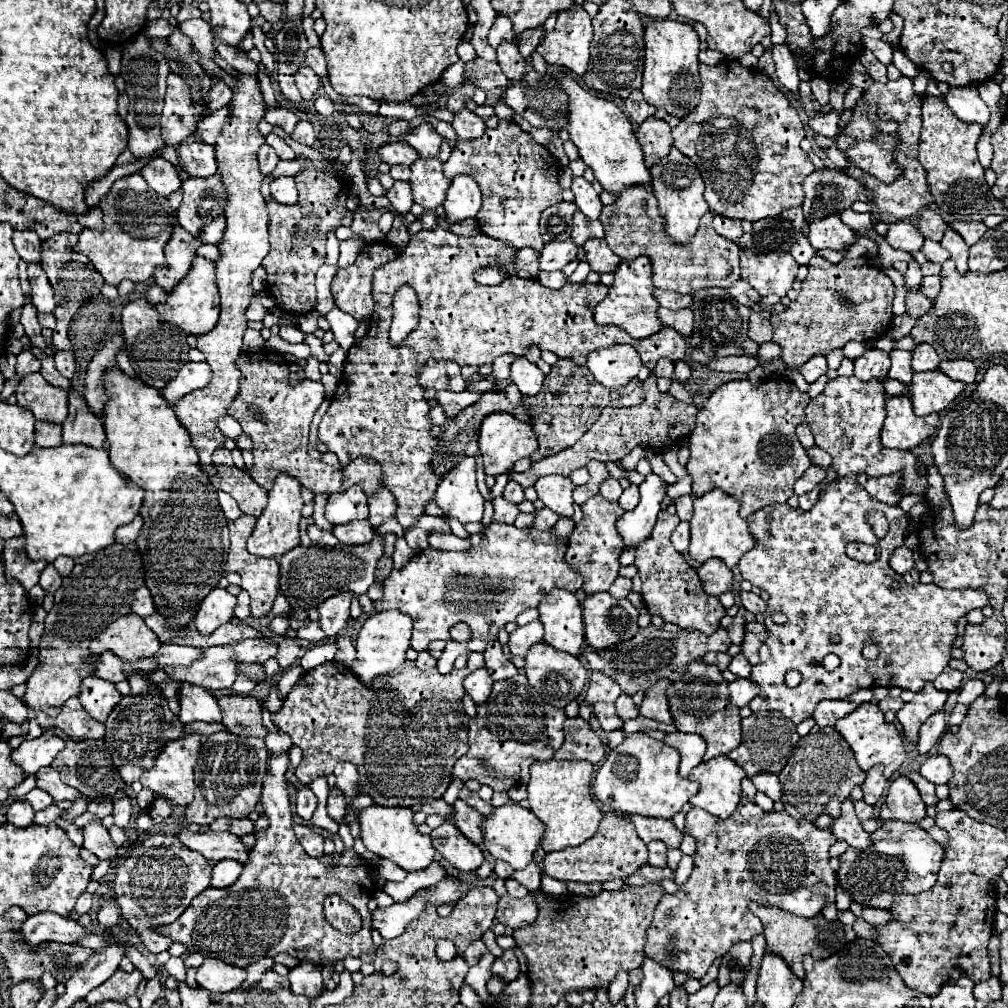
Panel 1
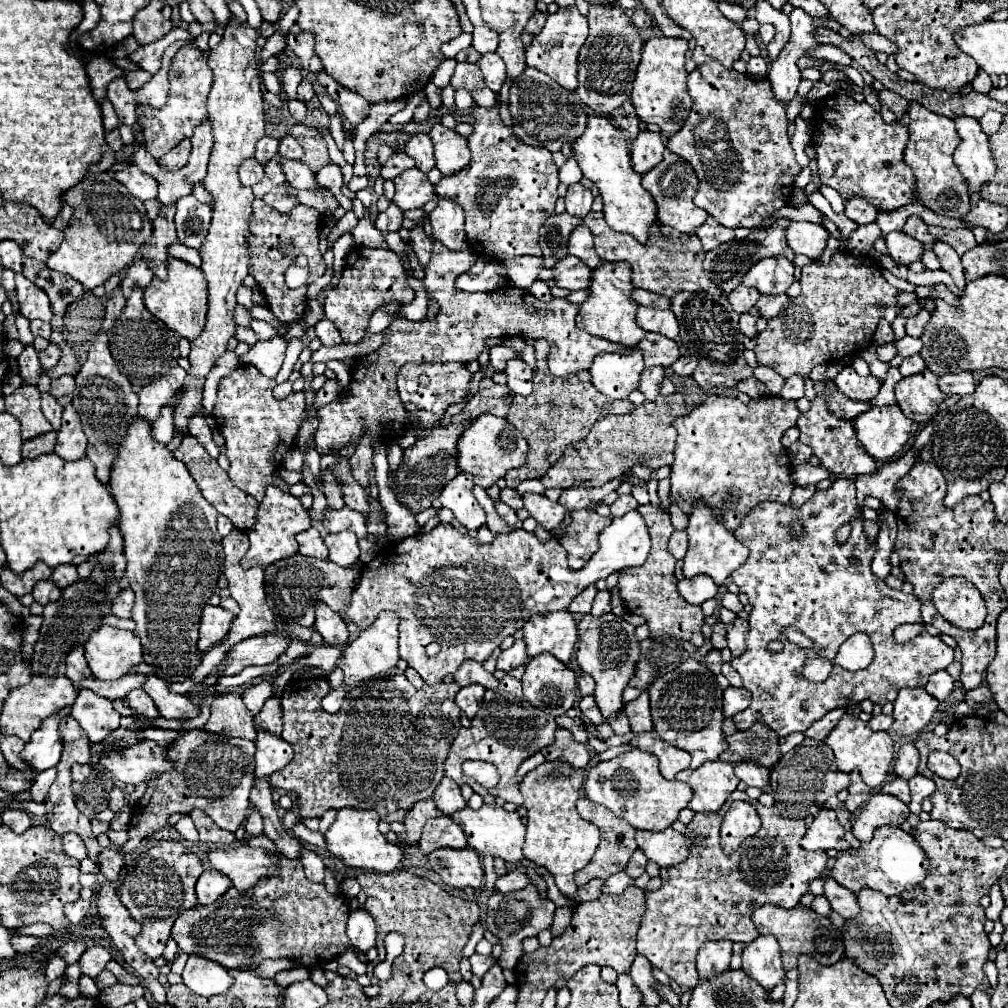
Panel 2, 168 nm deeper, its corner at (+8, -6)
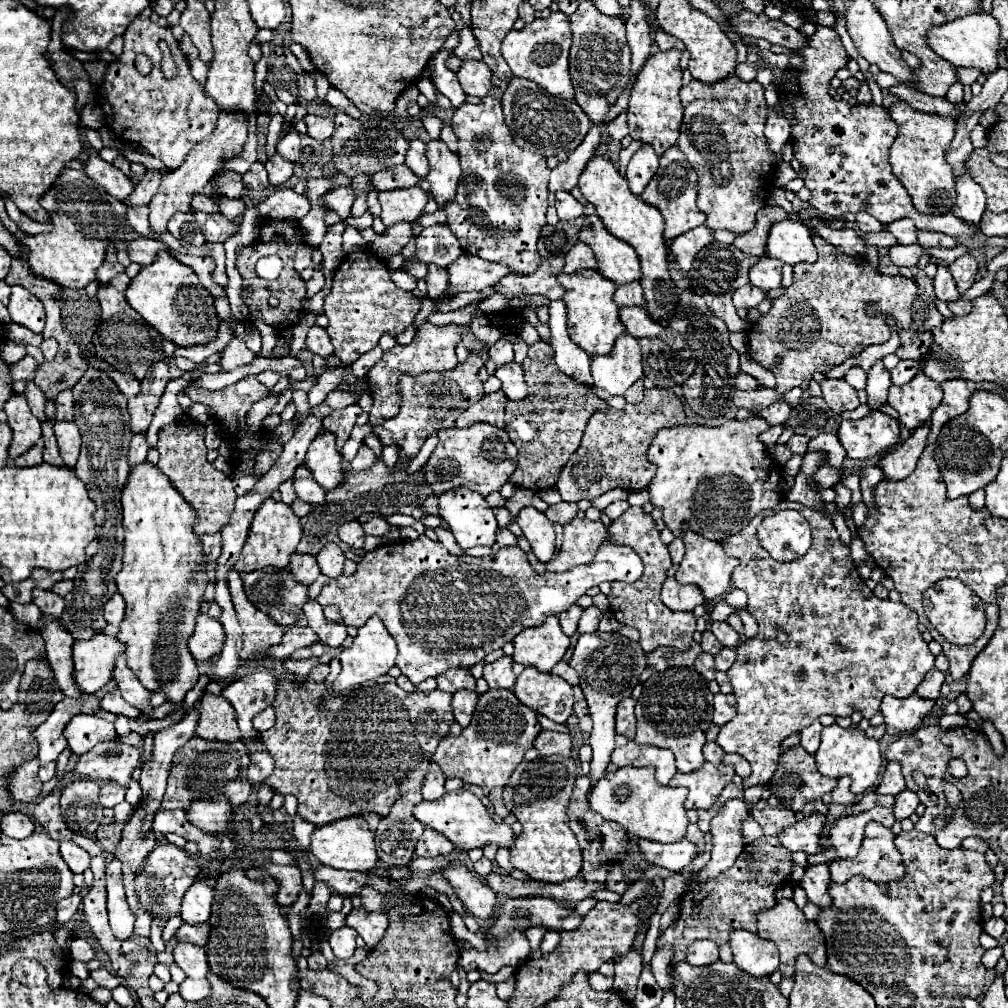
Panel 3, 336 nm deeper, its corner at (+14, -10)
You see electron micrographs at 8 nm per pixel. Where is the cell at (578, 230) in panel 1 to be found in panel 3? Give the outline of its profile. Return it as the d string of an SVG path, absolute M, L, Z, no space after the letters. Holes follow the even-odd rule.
M576 242L576 244L572 246L572 250L566 254L564 272L566 272L566 274L574 274L576 270L582 270L582 268L596 270L596 258L594 258L594 252L592 252L586 244Z

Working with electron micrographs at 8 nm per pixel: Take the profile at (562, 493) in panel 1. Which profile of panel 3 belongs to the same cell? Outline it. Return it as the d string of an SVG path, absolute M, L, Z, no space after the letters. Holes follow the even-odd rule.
M522 508L516 516L518 526L524 532L524 538L530 542L536 558L546 564L554 554L554 526L548 522L544 512L536 508Z

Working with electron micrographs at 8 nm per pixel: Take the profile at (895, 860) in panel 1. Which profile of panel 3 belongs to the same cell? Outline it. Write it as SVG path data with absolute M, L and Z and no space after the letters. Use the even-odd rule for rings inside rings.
M870 822L864 828L864 840L860 846L860 852L856 858L852 860L836 860L834 864L830 864L830 876L832 882L846 882L852 876L864 876L872 882L892 882L892 880L900 880L904 876L904 864L902 864L902 856L894 846L894 834L890 828L878 824L878 822Z

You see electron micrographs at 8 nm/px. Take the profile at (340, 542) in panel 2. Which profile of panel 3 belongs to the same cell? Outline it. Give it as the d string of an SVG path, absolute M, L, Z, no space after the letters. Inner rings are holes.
M334 542L326 544L320 550L320 554L316 556L316 560L318 560L318 566L320 566L322 574L326 574L328 578L342 576L342 566L344 566L346 558L344 558L344 552L338 544L334 544Z

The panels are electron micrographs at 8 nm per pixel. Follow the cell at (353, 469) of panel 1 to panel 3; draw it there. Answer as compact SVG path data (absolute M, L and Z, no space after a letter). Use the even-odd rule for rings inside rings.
M300 466L296 468L294 472L294 490L296 490L296 496L308 504L324 504L326 500L326 492L320 488L320 484L316 484L316 480L312 478L310 470L306 466Z

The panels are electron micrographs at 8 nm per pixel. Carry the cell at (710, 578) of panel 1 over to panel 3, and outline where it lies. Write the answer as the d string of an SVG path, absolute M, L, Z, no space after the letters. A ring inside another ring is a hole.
M666 578L662 584L660 600L670 610L694 610L698 604L704 604L700 588L692 584L680 584L676 578Z

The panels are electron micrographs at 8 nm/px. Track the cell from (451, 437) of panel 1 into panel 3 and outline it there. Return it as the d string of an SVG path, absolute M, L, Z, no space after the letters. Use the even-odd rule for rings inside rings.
M368 434L364 438L364 442L376 452L378 462L370 470L358 472L350 466L350 462L346 462L342 458L344 472L346 472L344 474L344 484L340 484L340 488L332 488L332 492L326 492L326 502L320 508L312 508L312 512L304 518L302 540L296 548L298 554L316 556L320 552L320 548L324 548L324 544L336 542L336 528L340 524L344 524L348 520L356 520L362 514L380 512L382 516L390 516L390 514L410 516L432 494L432 488L424 482L424 476L420 472L414 472L414 474L408 476L406 470L388 470L386 464L382 462L382 446L378 444L378 440L372 434Z

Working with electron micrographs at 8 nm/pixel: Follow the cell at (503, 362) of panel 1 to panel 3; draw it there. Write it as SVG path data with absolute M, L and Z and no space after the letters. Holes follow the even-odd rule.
M500 338L490 350L488 350L488 356L490 360L496 362L496 366L502 366L506 362L512 362L514 360L514 352L512 352L512 344L504 338Z

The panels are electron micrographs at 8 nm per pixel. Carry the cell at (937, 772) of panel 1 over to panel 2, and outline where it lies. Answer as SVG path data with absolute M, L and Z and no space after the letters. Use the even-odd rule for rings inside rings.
M916 774L908 782L910 782L910 794L912 794L912 802L908 804L908 808L912 814L919 815L922 812L922 800L936 790L936 784L932 778L926 778L922 774Z

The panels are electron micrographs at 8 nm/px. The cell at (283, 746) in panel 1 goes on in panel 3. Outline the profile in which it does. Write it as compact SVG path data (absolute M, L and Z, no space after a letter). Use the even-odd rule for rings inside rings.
M268 706L266 710L262 710L260 714L256 714L252 718L252 724L258 732L264 732L264 730L270 730L274 726L274 710Z

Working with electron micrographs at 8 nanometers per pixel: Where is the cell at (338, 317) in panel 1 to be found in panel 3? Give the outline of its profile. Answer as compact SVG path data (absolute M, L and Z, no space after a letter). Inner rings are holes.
M312 326L308 330L308 338L306 338L306 350L310 350L312 354L320 354L320 356L330 356L334 352L332 342L328 338L328 332L320 326Z

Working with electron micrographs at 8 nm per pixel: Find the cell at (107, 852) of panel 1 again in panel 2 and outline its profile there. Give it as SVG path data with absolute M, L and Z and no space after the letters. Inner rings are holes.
M104 848L98 854L98 870L108 878L108 880L116 880L120 868L124 866L124 858L118 850L112 848Z

